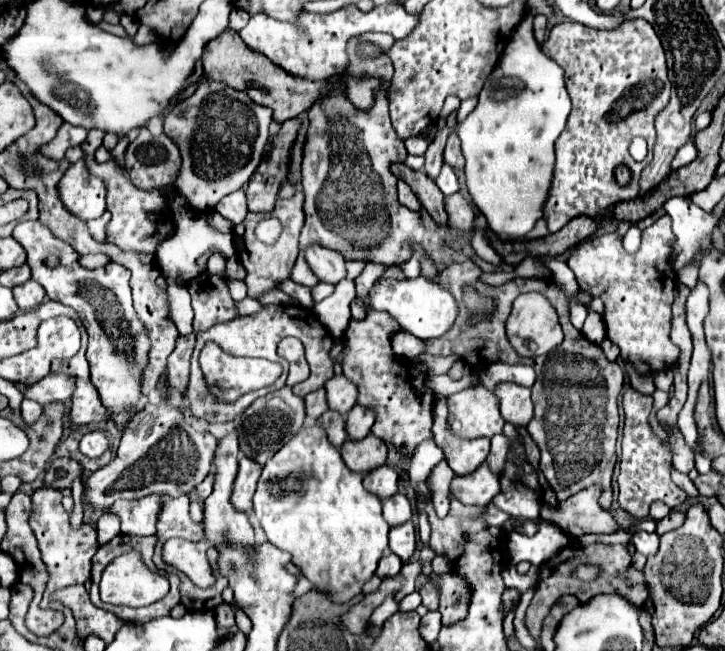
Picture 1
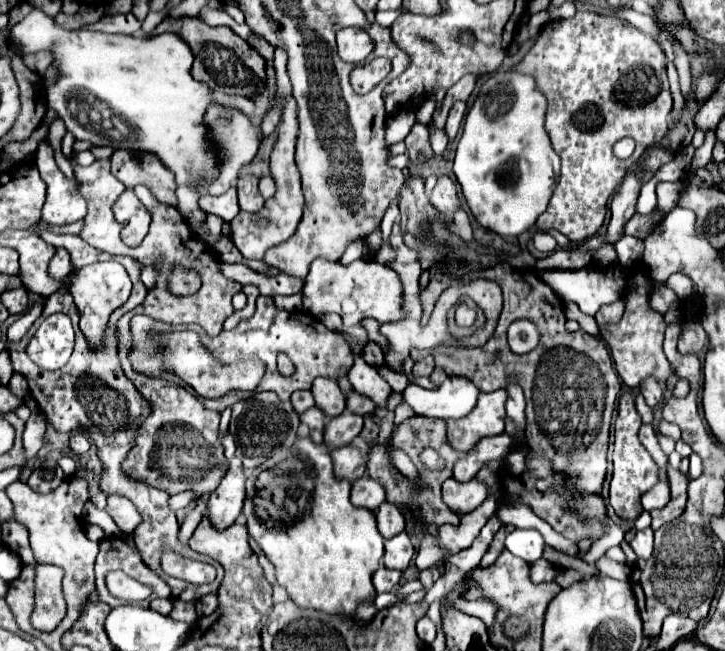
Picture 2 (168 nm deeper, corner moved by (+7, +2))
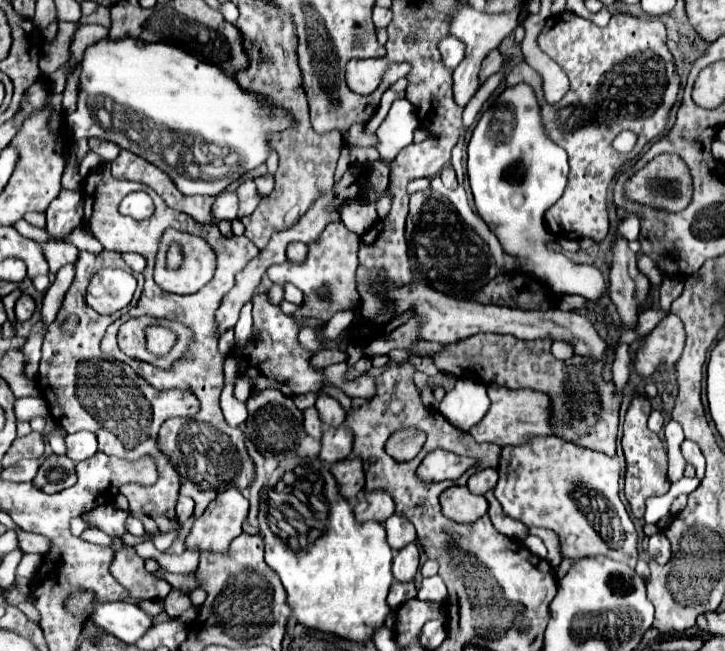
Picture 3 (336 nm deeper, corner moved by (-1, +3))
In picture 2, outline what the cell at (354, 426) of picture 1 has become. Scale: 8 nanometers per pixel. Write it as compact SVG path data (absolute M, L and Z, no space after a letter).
M345 410L341 416L331 418L329 424L325 426L325 436L323 436L325 444L331 448L347 446L361 432L361 428L363 428L363 418Z

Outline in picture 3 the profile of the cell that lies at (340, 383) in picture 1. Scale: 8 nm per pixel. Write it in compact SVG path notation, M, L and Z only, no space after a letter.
M321 393L321 395L317 397L315 409L319 411L321 421L323 421L325 425L331 425L331 427L343 425L345 417L347 417L347 413L345 413L345 409L339 405L339 401L333 399L331 395L325 395L325 393Z

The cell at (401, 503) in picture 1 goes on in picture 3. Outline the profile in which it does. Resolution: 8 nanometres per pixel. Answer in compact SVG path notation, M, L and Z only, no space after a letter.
M397 513L391 515L385 521L385 529L387 529L387 541L393 551L399 551L401 547L417 539L415 527L413 523L409 523L409 519L405 519L405 515L397 515Z

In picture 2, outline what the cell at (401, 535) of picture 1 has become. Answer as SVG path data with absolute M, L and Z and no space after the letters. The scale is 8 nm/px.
M405 532L397 534L391 540L385 540L385 556L383 556L385 568L403 572L403 570L407 570L411 556L413 556L413 546Z

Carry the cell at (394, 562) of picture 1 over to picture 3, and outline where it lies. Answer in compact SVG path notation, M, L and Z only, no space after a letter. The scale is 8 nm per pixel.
M393 581L391 583L391 589L389 589L389 597L387 597L387 603L391 605L391 609L397 609L399 605L403 605L405 601L413 599L417 595L417 589L411 583L401 583L401 581Z

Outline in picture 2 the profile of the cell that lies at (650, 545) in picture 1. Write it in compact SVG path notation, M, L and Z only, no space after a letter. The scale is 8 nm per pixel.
M651 528L639 530L635 534L635 540L631 542L631 548L635 550L635 554L639 558L651 558L651 554L653 554L653 530Z

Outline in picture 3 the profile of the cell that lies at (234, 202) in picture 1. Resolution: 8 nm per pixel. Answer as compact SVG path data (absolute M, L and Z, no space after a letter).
M223 191L221 195L217 195L215 203L213 203L213 215L221 221L221 219L237 219L237 209L239 209L239 199L235 191Z

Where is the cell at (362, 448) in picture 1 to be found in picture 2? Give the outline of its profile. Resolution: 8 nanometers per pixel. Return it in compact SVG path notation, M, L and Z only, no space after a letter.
M345 446L345 448L337 448L331 452L331 460L333 460L333 472L337 476L337 480L347 480L347 482L355 482L365 474L365 464L367 464L367 456L353 446Z

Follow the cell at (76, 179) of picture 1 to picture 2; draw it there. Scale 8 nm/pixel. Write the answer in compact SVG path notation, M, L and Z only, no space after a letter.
M41 142L35 150L35 164L41 172L41 178L47 184L47 200L41 212L41 222L65 226L83 220L87 212L85 198L81 196L77 182L61 174L61 170L55 164L53 150L47 142Z

